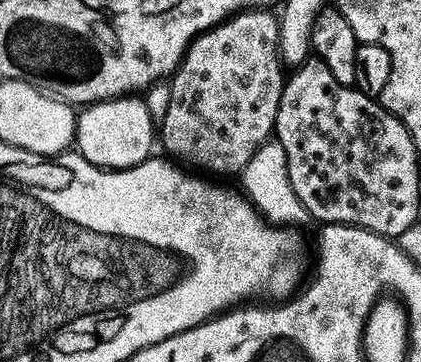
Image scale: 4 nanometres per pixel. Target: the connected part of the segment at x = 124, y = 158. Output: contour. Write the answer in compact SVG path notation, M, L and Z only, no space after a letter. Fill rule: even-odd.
M139 97L107 99L104 103L93 103L77 119L77 151L102 171L128 171L140 167L152 158L151 151L157 147L157 121L150 115L146 102Z

